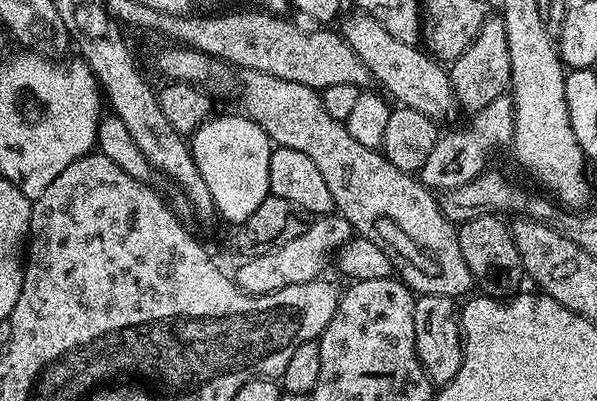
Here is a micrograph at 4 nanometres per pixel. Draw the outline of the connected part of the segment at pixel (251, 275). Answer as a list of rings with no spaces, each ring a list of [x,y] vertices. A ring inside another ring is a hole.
[[[332,213],[316,218],[307,226],[301,237],[293,237],[293,241],[285,241],[277,249],[269,249],[269,253],[252,255],[242,260],[236,271],[233,271],[235,284],[246,295],[267,295],[289,285],[301,285],[305,281],[313,281],[324,274],[327,267],[327,254],[338,252],[353,238],[353,232],[349,221],[345,221],[342,215]]]

